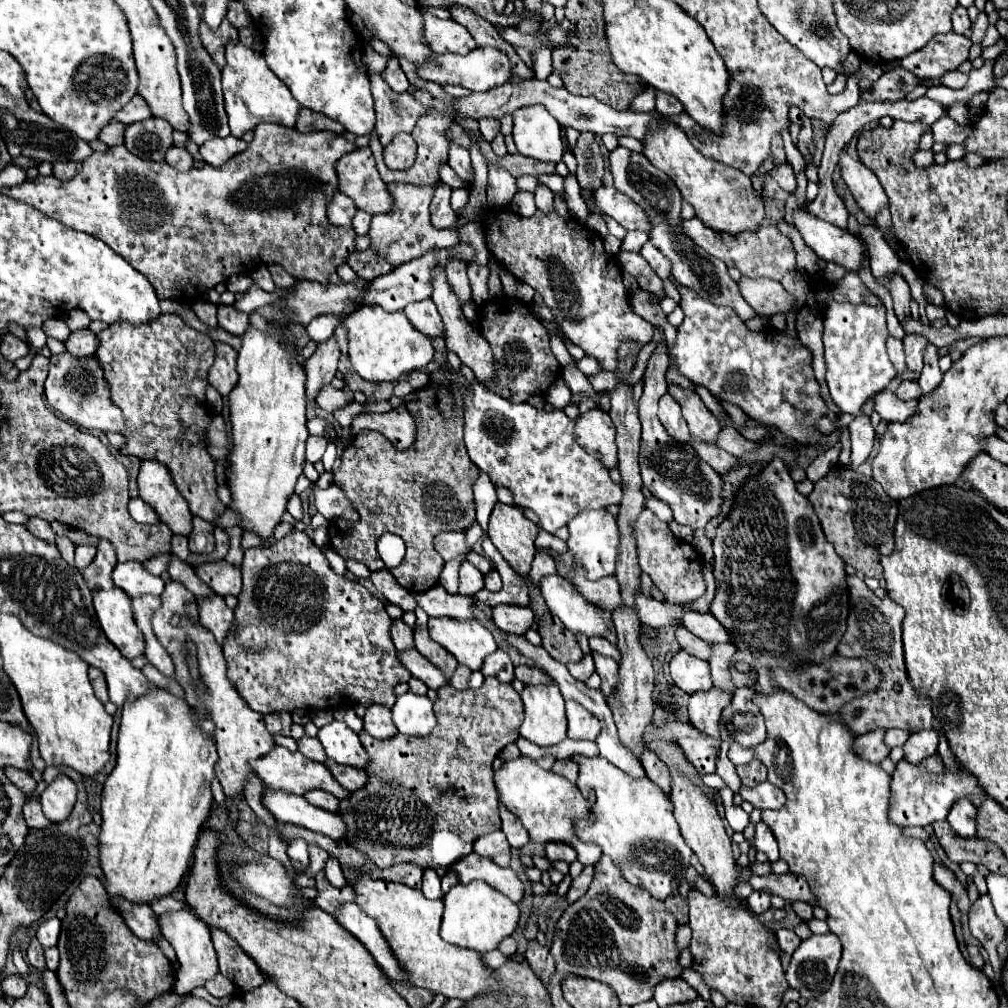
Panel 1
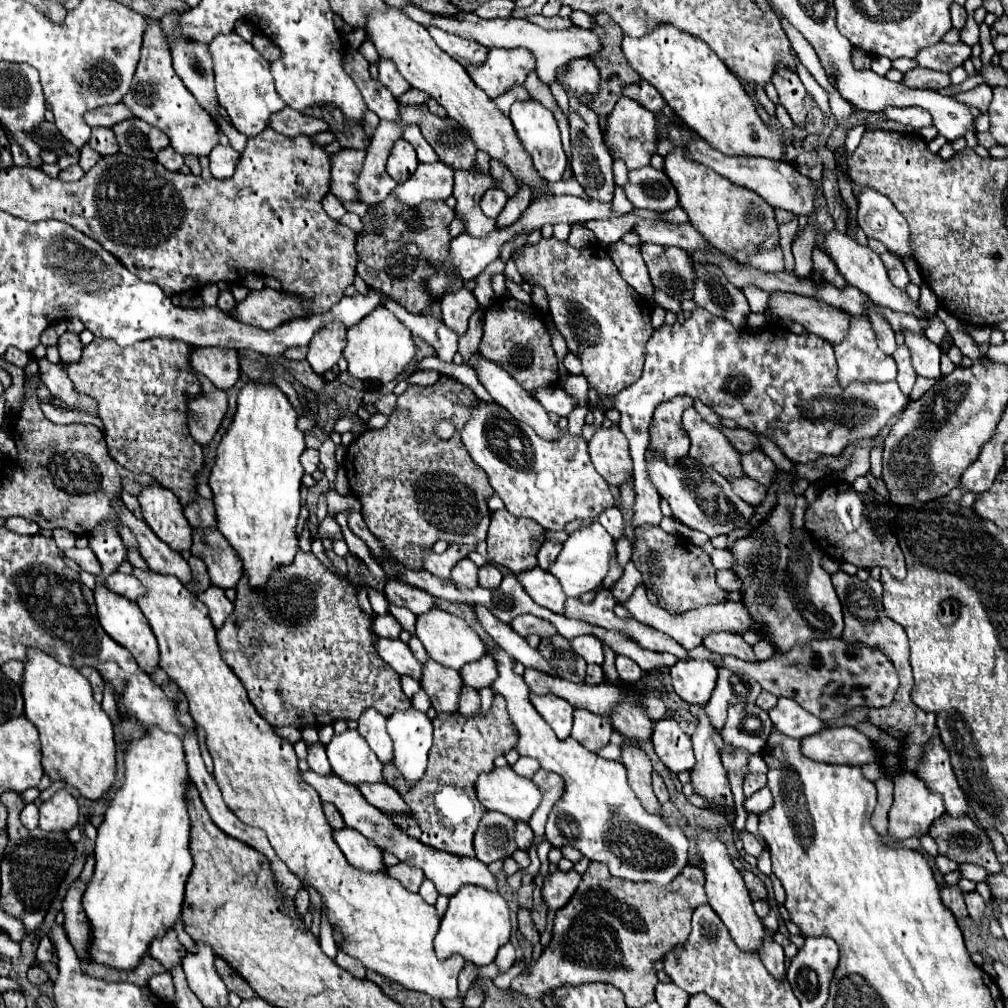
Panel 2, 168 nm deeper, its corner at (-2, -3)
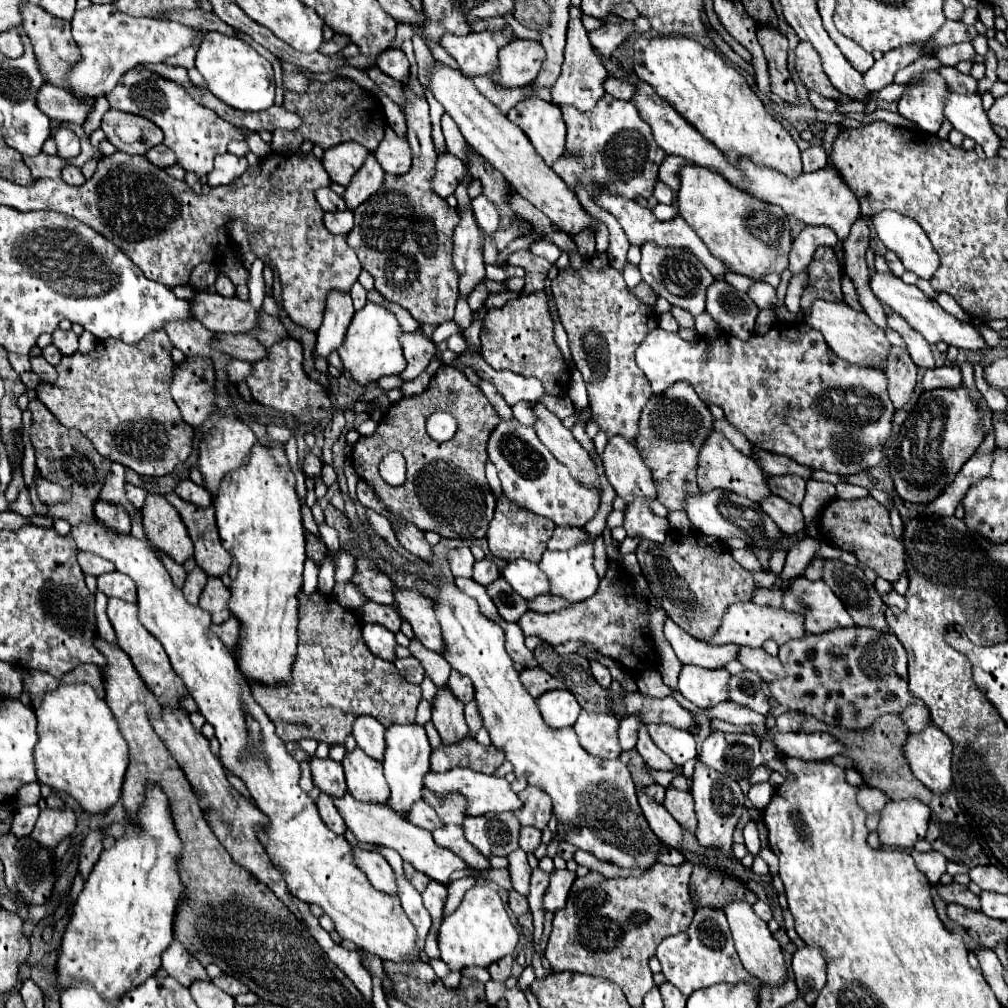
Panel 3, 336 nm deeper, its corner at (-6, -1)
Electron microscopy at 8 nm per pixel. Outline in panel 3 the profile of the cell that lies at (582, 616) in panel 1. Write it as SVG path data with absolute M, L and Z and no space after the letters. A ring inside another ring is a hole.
M527 559L507 563L505 569L501 571L501 577L507 579L511 583L511 587L527 599L547 595L551 589L547 575L539 569L539 565L527 561Z

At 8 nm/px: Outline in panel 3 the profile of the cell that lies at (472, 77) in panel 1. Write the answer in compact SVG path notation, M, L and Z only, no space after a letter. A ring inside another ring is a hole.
M513 39L507 47L499 49L499 67L487 77L499 87L525 87L539 75L545 51L539 41Z

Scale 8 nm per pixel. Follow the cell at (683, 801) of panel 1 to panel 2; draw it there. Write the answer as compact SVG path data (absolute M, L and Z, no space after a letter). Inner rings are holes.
M697 829L697 833L699 833L699 839L697 839L699 853L701 853L701 859L705 861L705 877L707 877L705 889L707 889L709 905L721 917L721 921L729 929L731 939L735 941L735 945L741 951L745 951L745 953L759 953L761 947L763 947L765 929L763 929L763 923L757 917L757 913L753 911L753 903L751 903L751 897L747 893L747 887L745 887L739 871L733 867L731 857L727 853L727 847L719 841L717 835L713 835L709 831Z

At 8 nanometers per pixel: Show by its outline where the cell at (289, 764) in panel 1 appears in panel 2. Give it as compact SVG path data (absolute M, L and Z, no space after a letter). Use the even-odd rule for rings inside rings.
M307 771L307 773L301 773L301 777L319 793L321 801L325 803L333 803L339 813L343 815L343 821L349 829L355 829L359 833L363 833L371 843L375 843L379 849L383 851L389 851L393 853L399 861L411 865L411 867L419 867L425 877L429 881L433 881L433 885L437 887L437 891L441 895L455 895L463 885L479 885L483 889L495 889L495 877L489 873L487 865L481 863L479 859L471 859L471 857L459 857L459 855L449 855L445 851L437 851L433 847L427 847L423 845L421 841L415 841L413 837L407 837L405 833L401 833L401 829L391 821L391 817L379 809L375 809L373 805L369 805L365 801L365 797L359 793L359 789L355 785L347 785L343 783L337 775L329 775L329 777L323 777L323 775L317 775L313 771Z

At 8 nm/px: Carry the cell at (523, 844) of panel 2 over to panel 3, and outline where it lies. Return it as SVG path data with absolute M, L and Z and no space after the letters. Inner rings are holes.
M521 827L521 835L519 835L519 847L525 853L533 853L541 843L541 831L535 827Z

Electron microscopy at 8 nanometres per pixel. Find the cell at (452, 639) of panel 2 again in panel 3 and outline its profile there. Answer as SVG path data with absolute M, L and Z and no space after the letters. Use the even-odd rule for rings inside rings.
M397 587L395 605L401 611L401 615L411 623L415 637L427 649L431 649L435 653L443 653L445 639L441 633L441 625L437 621L435 603L417 591Z

